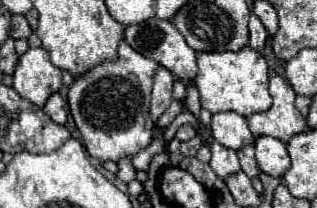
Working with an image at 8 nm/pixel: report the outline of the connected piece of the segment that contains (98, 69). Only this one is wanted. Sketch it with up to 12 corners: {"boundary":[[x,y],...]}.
{"boundary":[[122,41],[74,79],[68,105],[90,157],[150,145],[160,65]]}

